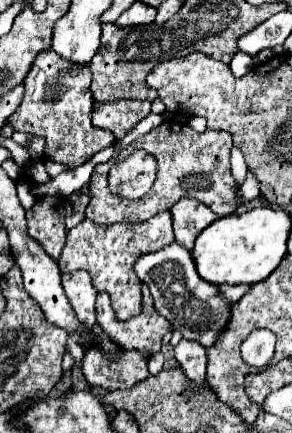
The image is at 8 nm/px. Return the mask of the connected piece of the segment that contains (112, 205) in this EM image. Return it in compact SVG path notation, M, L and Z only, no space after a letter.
M165 120L161 126L153 128L145 136L139 136L133 144L123 152L145 150L151 152L157 160L157 178L153 188L139 200L129 200L123 196L115 196L109 192L107 177L111 166L116 162L112 158L105 164L99 164L91 176L91 202L85 210L85 216L97 224L109 226L117 222L145 222L151 216L169 210L179 198L189 196L205 206L209 206L217 216L231 216L239 206L239 184L231 176L229 170L229 150L233 146L231 134L223 130L205 130L195 132L185 122Z

